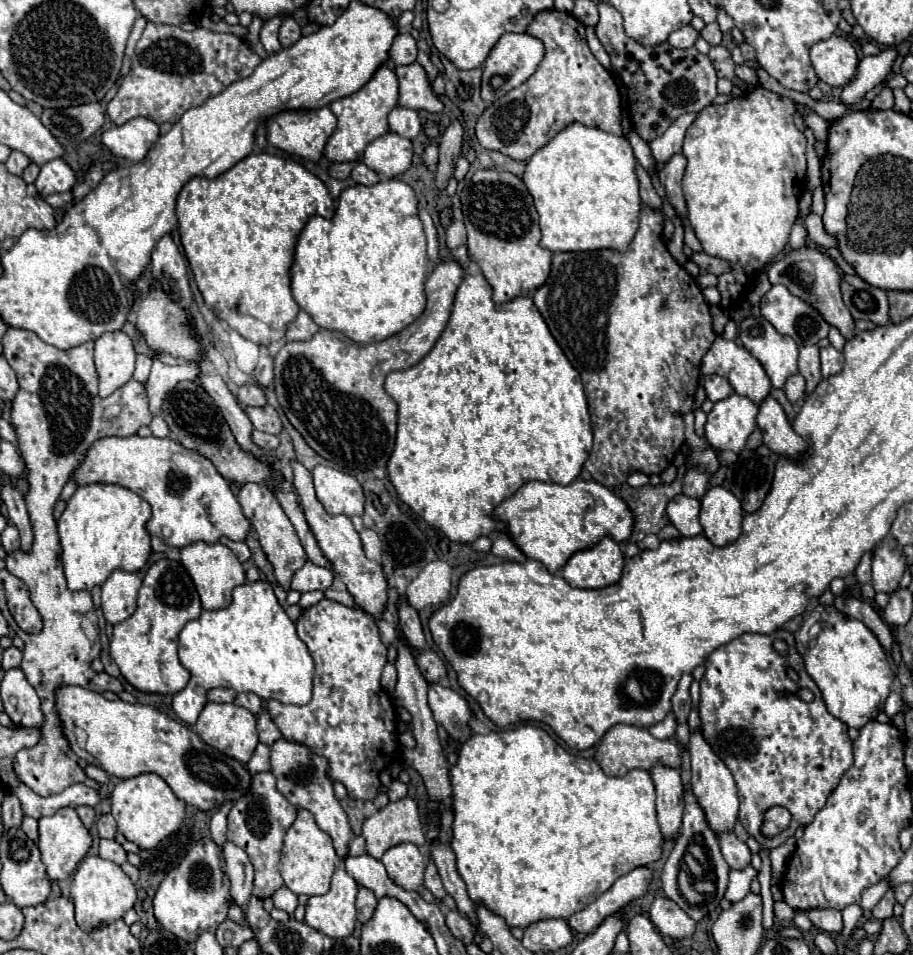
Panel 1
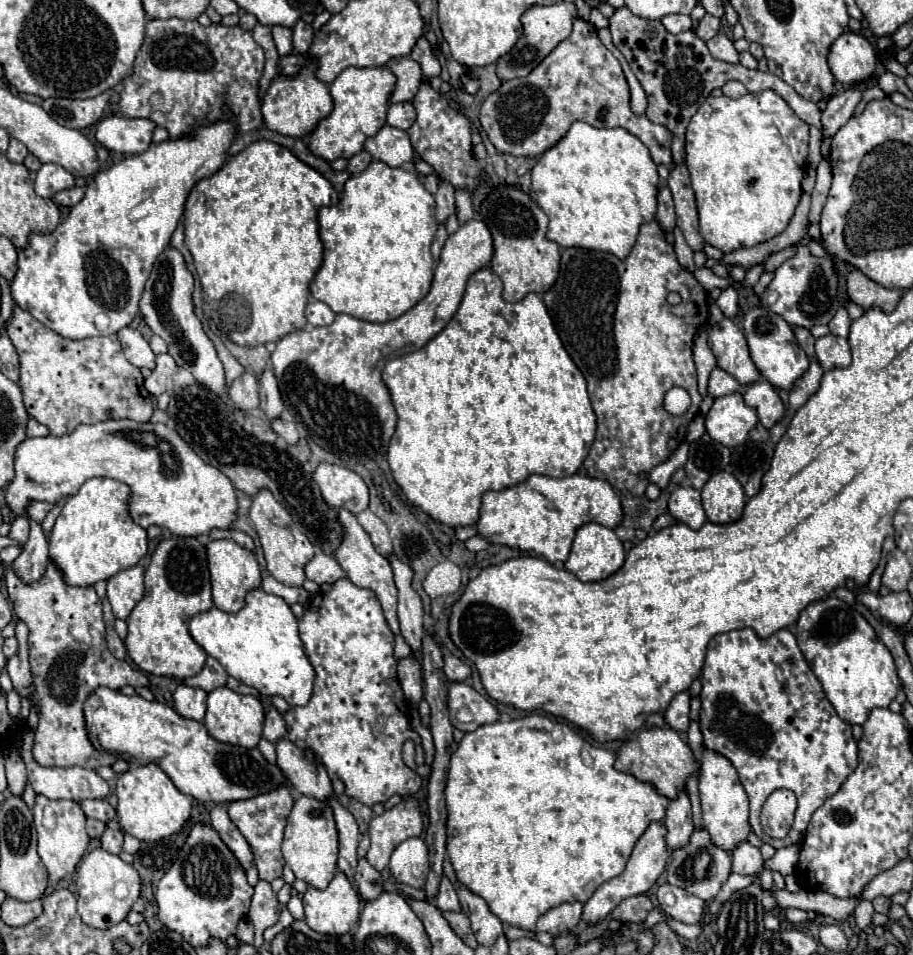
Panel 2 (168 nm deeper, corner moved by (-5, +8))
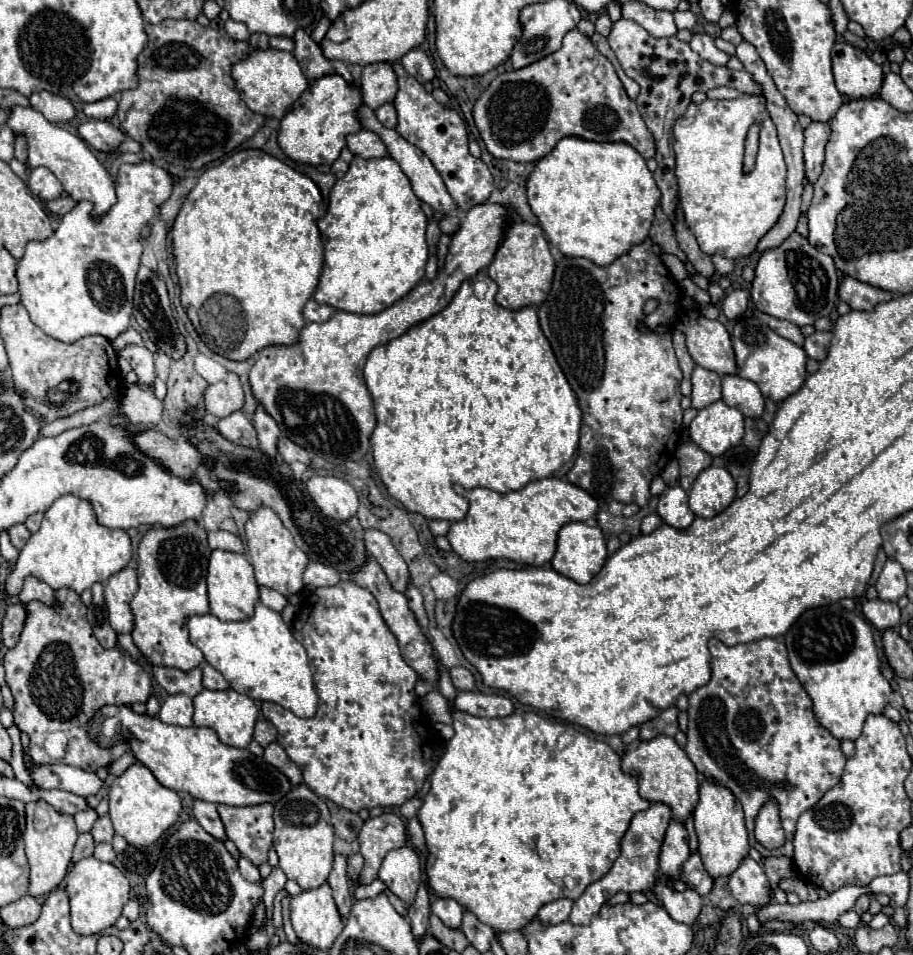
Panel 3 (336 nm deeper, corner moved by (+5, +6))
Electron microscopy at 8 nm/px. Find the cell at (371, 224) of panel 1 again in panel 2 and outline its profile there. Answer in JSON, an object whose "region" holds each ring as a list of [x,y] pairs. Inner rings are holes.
{"region":[[[373,161],[365,173],[351,175],[344,185],[339,203],[319,211],[319,233],[325,245],[323,265],[311,283],[311,295],[327,303],[335,313],[347,313],[363,321],[385,323],[397,319],[421,301],[433,281],[431,243],[437,233],[435,199],[415,173]]]}

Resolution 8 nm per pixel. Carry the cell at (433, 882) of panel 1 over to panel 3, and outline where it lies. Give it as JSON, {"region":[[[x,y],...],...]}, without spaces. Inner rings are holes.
{"region":[[[435,897],[431,903],[431,911],[435,915],[439,915],[439,919],[447,925],[447,927],[461,927],[461,917],[463,917],[463,907],[455,901],[455,899],[443,899],[443,897]]]}

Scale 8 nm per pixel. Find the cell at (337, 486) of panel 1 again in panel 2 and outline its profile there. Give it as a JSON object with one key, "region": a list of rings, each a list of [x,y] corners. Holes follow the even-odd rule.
{"region":[[[321,463],[317,471],[313,473],[315,483],[319,485],[319,491],[323,499],[335,507],[335,509],[347,509],[353,515],[359,515],[369,505],[369,489],[365,481],[339,465]]]}

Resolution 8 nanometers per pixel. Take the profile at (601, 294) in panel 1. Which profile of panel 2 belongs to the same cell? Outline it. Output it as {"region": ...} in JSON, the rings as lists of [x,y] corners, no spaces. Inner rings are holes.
{"region":[[[651,221],[641,227],[637,243],[625,259],[587,249],[563,249],[559,279],[543,295],[543,301],[553,317],[553,327],[561,337],[565,351],[587,379],[589,397],[597,415],[597,435],[583,463],[585,473],[607,481],[619,491],[627,489],[631,495],[643,497],[649,485],[649,479],[645,477],[653,467],[667,461],[685,441],[687,425],[699,411],[701,395],[697,391],[693,363],[693,335],[697,335],[709,317],[705,289],[697,283],[693,273],[677,263],[675,251],[665,241],[659,223]],[[671,291],[681,295],[679,305],[669,305],[665,301]],[[671,387],[683,387],[691,395],[691,407],[679,417],[667,413],[663,407],[663,397]]]}

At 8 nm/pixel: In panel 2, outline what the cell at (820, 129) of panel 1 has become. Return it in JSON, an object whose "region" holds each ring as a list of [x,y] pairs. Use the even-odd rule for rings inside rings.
{"region":[[[621,7],[615,11],[615,15],[609,19],[609,29],[613,35],[613,45],[625,55],[631,71],[643,85],[647,93],[647,119],[659,125],[665,125],[671,135],[671,153],[673,153],[673,165],[681,165],[685,161],[685,129],[693,117],[693,113],[701,107],[701,103],[709,97],[709,93],[715,87],[723,87],[727,81],[735,79],[741,81],[747,91],[759,93],[759,91],[775,91],[781,95],[789,107],[801,117],[807,125],[821,127],[821,111],[813,101],[807,101],[795,93],[793,87],[785,85],[779,77],[773,77],[773,73],[763,73],[759,69],[751,71],[743,65],[733,65],[725,61],[717,61],[711,57],[705,41],[701,41],[693,31],[685,31],[679,35],[671,35],[661,21],[643,19],[633,15],[627,7]]]}

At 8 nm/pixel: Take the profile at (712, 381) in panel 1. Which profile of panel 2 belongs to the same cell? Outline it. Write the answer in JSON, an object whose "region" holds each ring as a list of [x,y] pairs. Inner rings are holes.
{"region":[[[715,367],[709,375],[709,385],[707,385],[707,393],[709,397],[717,399],[717,397],[723,397],[723,395],[731,395],[731,393],[737,393],[741,389],[739,381],[735,377],[731,377],[729,373],[725,373],[723,369]]]}

